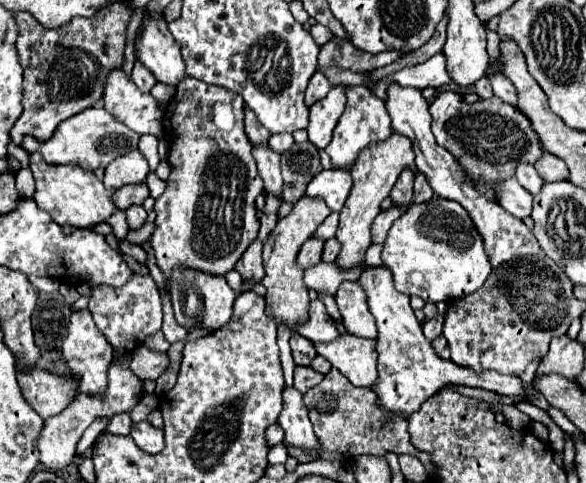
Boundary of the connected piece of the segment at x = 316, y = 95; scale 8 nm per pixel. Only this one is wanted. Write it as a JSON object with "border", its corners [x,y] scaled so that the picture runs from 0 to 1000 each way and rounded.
{"border":[[[539,147],[539,151],[532,155],[526,180],[522,180],[522,217],[529,222],[529,217],[536,217],[539,209],[553,205],[560,188],[563,188],[560,168],[553,168],[553,155],[549,155],[546,147]]]}

